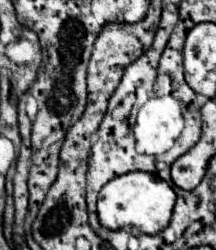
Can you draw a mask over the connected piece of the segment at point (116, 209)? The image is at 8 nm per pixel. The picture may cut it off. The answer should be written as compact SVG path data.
M127 172L123 176L109 180L101 188L97 200L97 214L101 224L109 230L119 230L123 226L137 226L145 234L157 234L169 224L175 198L177 196L171 190L171 186L157 174Z

